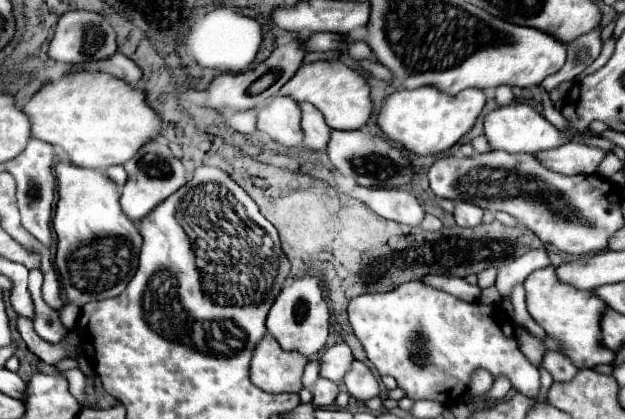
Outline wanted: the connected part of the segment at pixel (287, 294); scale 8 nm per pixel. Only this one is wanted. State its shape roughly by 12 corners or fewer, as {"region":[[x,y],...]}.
{"region":[[317,276],[289,278],[267,314],[283,350],[315,356],[331,312]]}

